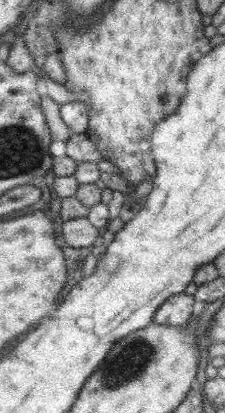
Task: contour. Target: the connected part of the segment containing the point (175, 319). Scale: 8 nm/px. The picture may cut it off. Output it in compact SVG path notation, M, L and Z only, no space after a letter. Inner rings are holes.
M184 292L172 294L156 308L151 322L170 327L186 325L187 321L192 319L192 303L194 303L193 295Z

